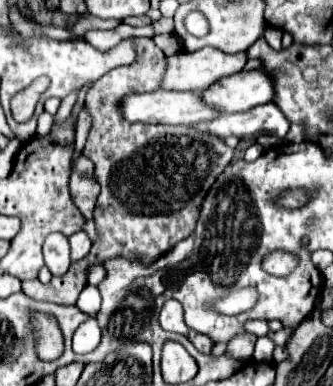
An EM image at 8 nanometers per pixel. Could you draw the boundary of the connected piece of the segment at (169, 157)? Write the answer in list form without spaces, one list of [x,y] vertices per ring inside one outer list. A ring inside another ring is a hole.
[[[134,37],[134,43],[136,61],[128,67],[118,67],[106,73],[86,95],[92,129],[82,153],[94,161],[96,177],[102,185],[94,209],[98,239],[92,243],[88,257],[72,263],[62,277],[52,277],[46,285],[38,279],[24,281],[22,291],[34,301],[74,305],[80,291],[86,287],[88,267],[102,263],[98,257],[110,259],[122,255],[128,261],[150,265],[168,253],[178,241],[190,237],[210,185],[234,155],[234,149],[230,149],[222,139],[190,127],[130,125],[122,119],[118,101],[128,93],[156,91],[166,71],[166,55],[156,47],[152,37]]]

